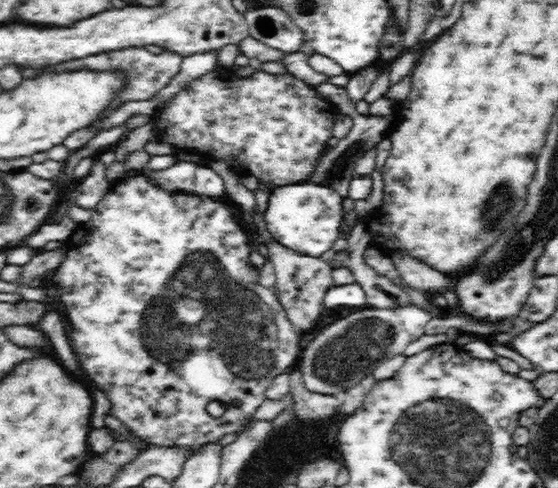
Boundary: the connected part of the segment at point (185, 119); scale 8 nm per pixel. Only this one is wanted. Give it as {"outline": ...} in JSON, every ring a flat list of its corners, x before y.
{"outline":[[214,70,193,79,177,95,169,98,155,119,159,137,165,137,157,141,169,143,177,150,198,150,204,155,213,155,215,160,223,159,239,173,254,175,260,181,261,189,271,191,272,188,309,179,317,167,317,157,321,157,329,147,327,141,333,137,333,121,338,114,328,100,317,94,314,86,291,73,271,75,260,70,252,71,247,78,231,75,229,79]]}

